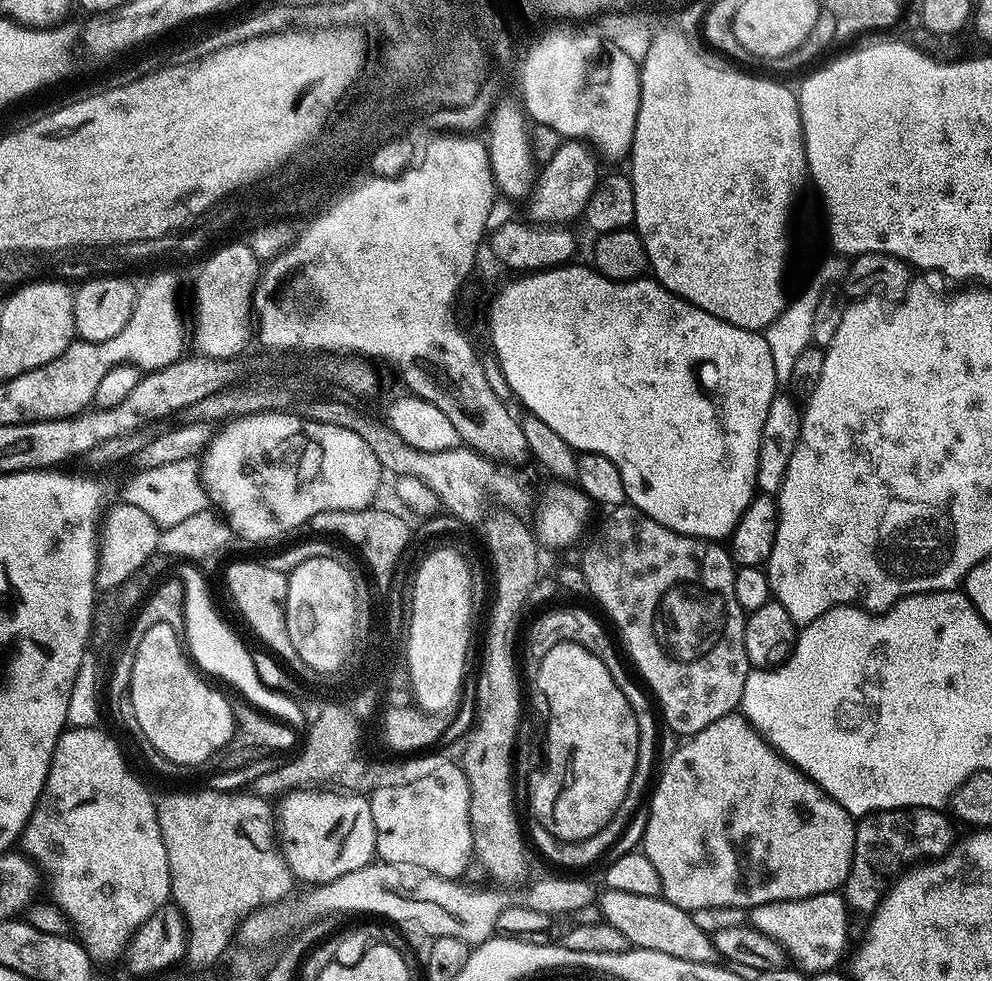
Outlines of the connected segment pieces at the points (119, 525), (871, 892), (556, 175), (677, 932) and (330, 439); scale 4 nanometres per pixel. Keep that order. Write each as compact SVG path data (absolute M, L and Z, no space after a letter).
M117 502L112 509L103 513L98 524L98 563L95 565L97 589L115 590L146 558L157 555L160 547L161 529L150 518L138 510L138 506L130 506L123 502Z
M891 808L885 812L870 812L856 820L852 865L842 885L844 902L853 913L876 911L890 887L887 876L895 877L905 866L947 853L954 843L953 821L944 814L939 808Z
M565 139L563 143L561 143L560 149L557 150L557 153L554 154L554 156L550 158L548 162L545 163L543 167L539 169L538 175L536 178L536 184L534 185L534 187L532 187L532 195L527 197L527 200L526 200L526 205L528 204L528 212L530 215L533 216L533 218L531 217L531 219L535 221L537 225L568 226L573 223L571 220L579 221L581 217L583 217L584 211L586 210L586 206L590 202L590 194L593 192L593 190L595 190L598 183L598 175L596 176L596 160L595 159L597 160L597 157L594 155L593 149L589 147L587 143L581 142L579 140L569 140L569 139Z
M608 888L599 893L598 903L606 923L615 926L620 933L626 934L632 947L674 954L674 958L686 958L686 962L717 963L718 957L711 935L698 928L692 913L674 906L665 900L663 895L625 894L622 890Z
M288 410L279 412L259 412L253 416L238 416L223 425L220 433L213 435L199 457L200 481L204 484L204 489L208 491L208 499L218 509L219 515L227 520L232 527L233 533L244 540L276 540L279 536L284 536L287 532L292 532L295 528L304 528L314 514L322 514L326 510L362 510L373 503L376 491L380 488L380 476L382 469L375 458L373 451L361 438L358 438L351 430L342 429L340 426L327 425L323 422L304 420L302 417L293 414Z

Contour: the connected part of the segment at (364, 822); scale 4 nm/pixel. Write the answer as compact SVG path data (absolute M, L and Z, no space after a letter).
M305 786L295 792L289 792L279 801L280 812L275 813L274 816L274 828L278 833L279 844L278 847L281 852L284 853L284 860L288 863L288 868L292 872L293 877L297 881L305 880L306 883L312 884L311 886L319 886L321 884L329 884L334 878L342 878L342 874L350 874L354 870L358 870L362 866L373 863L376 856L376 831L374 830L374 818L372 817L372 802L367 795L353 794L348 790L337 790L338 792L332 792L336 790L324 790L328 792L319 792L319 787Z

